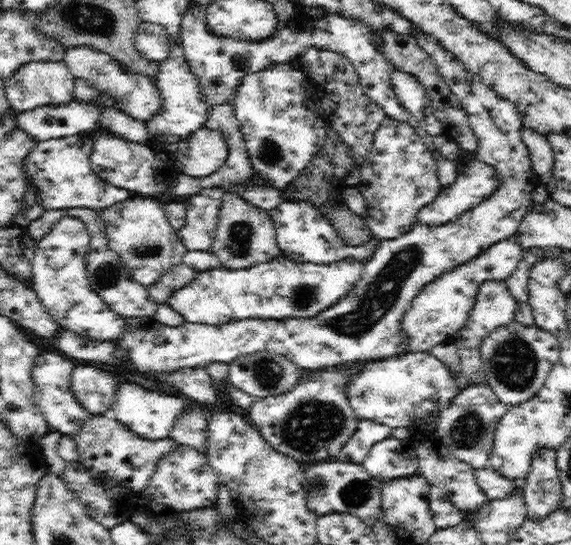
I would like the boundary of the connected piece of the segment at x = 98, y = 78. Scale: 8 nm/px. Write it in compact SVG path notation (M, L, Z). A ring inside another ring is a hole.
M87 45L73 48L66 46L62 61L75 78L86 79L94 89L117 103L118 108L133 119L149 121L161 109L160 90L154 84L153 78L129 72L121 62L99 49Z

